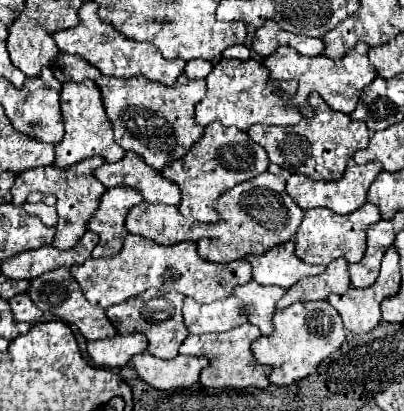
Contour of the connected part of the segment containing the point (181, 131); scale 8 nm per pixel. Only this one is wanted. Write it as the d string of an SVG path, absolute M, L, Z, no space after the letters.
M60 51L58 57L50 63L50 69L58 81L84 81L92 79L98 89L102 91L102 103L108 115L108 121L114 129L114 141L124 151L140 153L146 165L154 169L162 169L166 161L180 159L186 151L202 137L204 127L196 125L194 121L194 105L206 93L204 79L188 79L180 75L174 85L162 85L158 81L146 81L146 77L106 77L94 65L84 61L78 55L70 55Z

